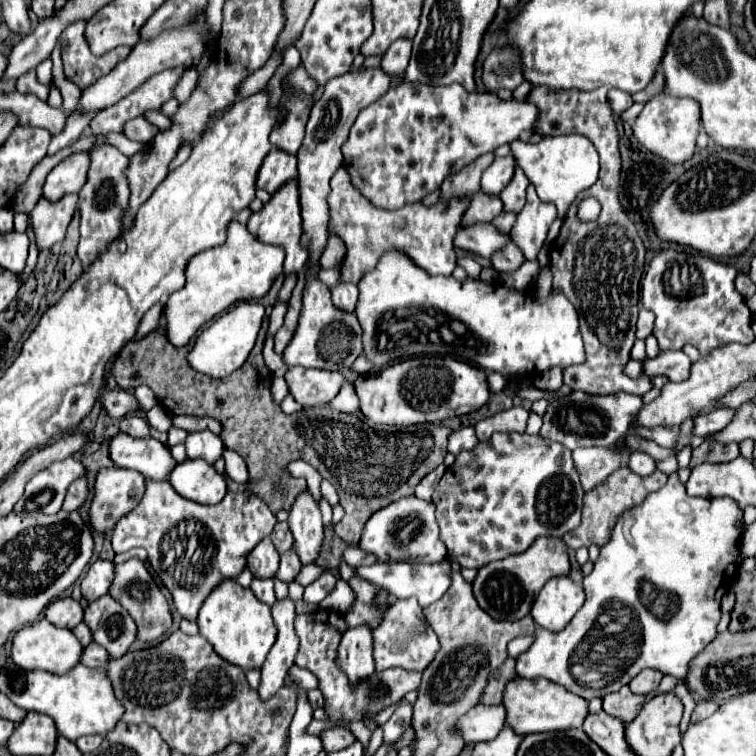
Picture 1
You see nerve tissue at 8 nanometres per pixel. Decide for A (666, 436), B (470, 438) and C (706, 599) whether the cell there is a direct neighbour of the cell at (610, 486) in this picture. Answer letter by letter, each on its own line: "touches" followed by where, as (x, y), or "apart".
A: apart
B: apart
C: touches (632, 507)

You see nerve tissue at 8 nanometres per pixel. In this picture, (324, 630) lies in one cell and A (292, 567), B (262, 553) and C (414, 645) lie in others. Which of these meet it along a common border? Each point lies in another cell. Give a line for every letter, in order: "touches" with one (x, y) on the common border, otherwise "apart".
A: apart
B: apart
C: touches (399, 666)

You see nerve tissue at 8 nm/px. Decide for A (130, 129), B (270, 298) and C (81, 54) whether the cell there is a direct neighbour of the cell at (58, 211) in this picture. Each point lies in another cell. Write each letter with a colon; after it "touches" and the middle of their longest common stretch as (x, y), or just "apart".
A: apart
B: apart
C: apart

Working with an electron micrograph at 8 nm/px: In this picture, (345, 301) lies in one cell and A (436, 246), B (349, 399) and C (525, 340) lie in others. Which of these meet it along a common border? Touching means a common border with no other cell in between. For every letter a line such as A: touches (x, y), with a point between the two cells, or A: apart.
A: touches (349, 282)
B: apart
C: touches (357, 298)

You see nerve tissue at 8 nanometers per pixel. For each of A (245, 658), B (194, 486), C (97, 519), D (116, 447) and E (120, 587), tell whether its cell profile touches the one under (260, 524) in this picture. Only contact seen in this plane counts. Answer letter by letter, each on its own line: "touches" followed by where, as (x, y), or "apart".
A: touches (210, 593)
B: touches (193, 500)
C: touches (133, 508)
D: touches (157, 480)
E: touches (149, 567)

